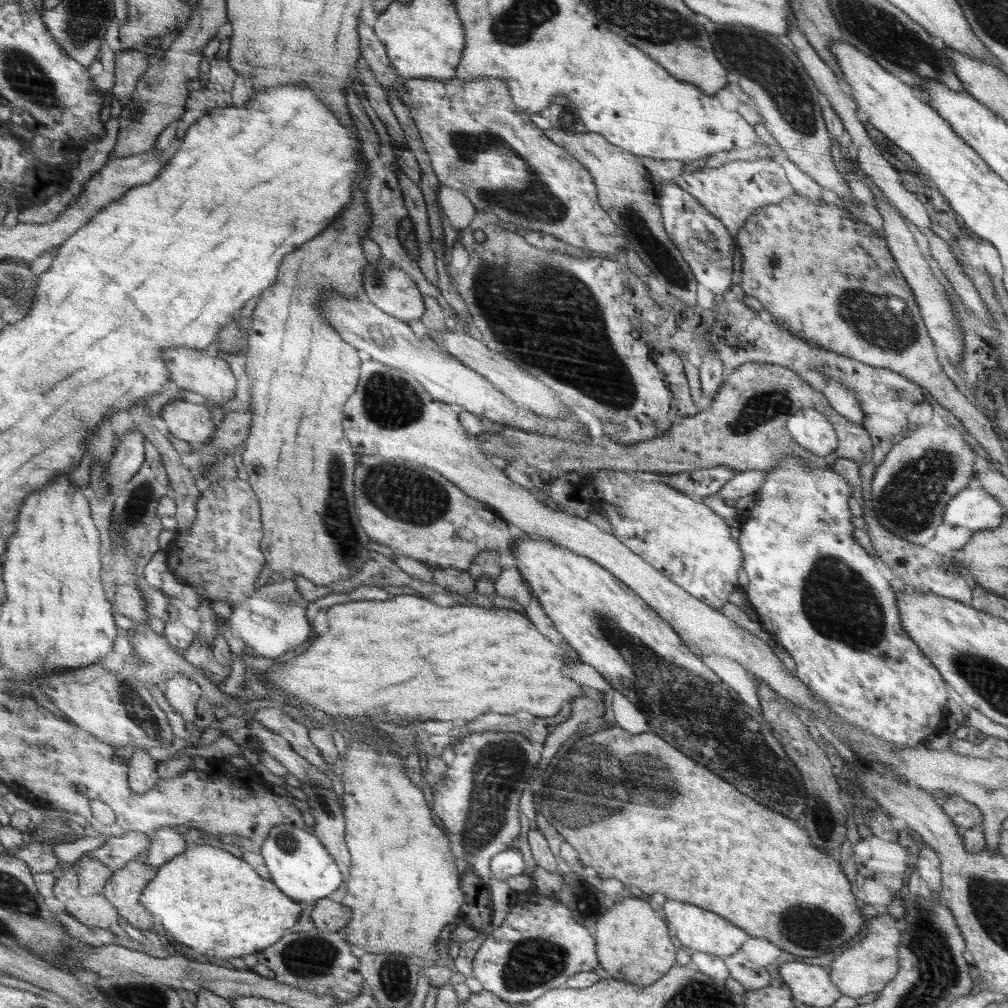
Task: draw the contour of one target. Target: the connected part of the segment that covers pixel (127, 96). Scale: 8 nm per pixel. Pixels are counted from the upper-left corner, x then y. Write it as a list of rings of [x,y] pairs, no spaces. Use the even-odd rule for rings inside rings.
[[[135,50],[120,52],[117,56],[117,85],[114,88],[115,100],[111,109],[118,112],[132,102],[140,78],[150,69],[147,55]]]

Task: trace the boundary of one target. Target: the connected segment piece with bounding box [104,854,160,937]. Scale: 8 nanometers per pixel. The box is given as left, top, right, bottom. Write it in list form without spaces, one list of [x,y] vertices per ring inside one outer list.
[[[147,854],[140,855],[140,858],[128,863],[126,868],[115,872],[104,891],[105,896],[108,896],[108,899],[119,909],[120,915],[127,919],[135,928],[143,930],[142,933],[149,937],[158,934],[160,928],[154,922],[154,914],[150,913],[148,908],[142,903],[142,898],[146,895],[146,889],[149,889],[149,885],[153,882],[158,872],[158,868],[148,863]]]

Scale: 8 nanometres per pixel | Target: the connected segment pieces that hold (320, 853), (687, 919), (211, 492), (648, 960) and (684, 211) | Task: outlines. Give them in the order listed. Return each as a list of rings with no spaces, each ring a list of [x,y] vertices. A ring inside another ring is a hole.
[[[280,823],[273,828],[268,838],[259,843],[270,880],[294,901],[315,905],[318,900],[333,895],[343,883],[343,873],[340,873],[331,852],[328,852],[319,837],[307,829],[298,828],[292,823]]]
[[[667,898],[663,905],[663,912],[665,920],[672,925],[679,945],[689,952],[708,952],[724,958],[740,951],[749,939],[749,935],[739,925],[728,921],[726,917],[719,916],[718,913],[701,908],[699,905]]]
[[[240,478],[205,485],[198,500],[198,516],[188,533],[177,532],[175,542],[167,548],[171,572],[184,584],[202,585],[214,600],[227,600],[231,606],[252,596],[264,556],[260,552],[262,524],[260,508],[251,483]]]
[[[624,896],[604,916],[598,918],[593,936],[596,938],[600,966],[610,977],[648,986],[668,974],[676,962],[676,948],[670,942],[666,922],[640,898]]]
[[[664,181],[663,184],[662,213],[667,235],[679,247],[695,279],[714,294],[714,304],[725,308],[729,298],[724,294],[730,291],[732,286],[732,256],[736,252],[734,238],[718,218],[701,206],[694,196],[672,181]]]

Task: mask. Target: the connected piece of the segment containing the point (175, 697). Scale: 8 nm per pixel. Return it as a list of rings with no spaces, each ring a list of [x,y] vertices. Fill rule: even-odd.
[[[176,674],[167,683],[164,694],[170,704],[186,721],[194,722],[198,718],[196,704],[202,698],[204,688],[184,674]]]

